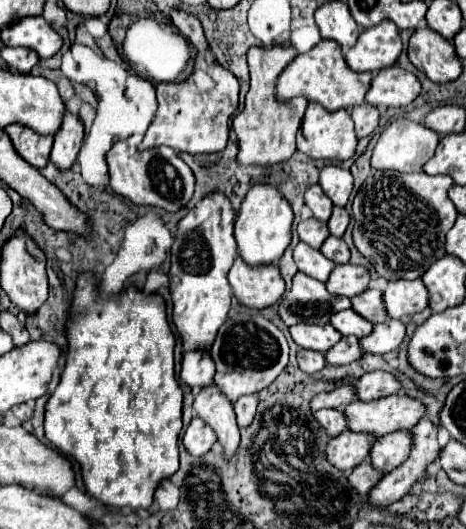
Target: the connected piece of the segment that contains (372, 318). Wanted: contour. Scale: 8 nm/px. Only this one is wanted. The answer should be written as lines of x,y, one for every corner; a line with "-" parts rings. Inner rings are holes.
382,279
382,285
375,286
375,282
373,287
370,287
370,283
368,289
364,291
364,293
360,293
360,295
356,295
356,297
352,297
352,309
356,311
356,313
360,313
364,319
368,319
370,323
384,323
386,319
388,319
388,313
386,313
386,307
384,307
384,299
383,293
384,289
387,287
387,280

